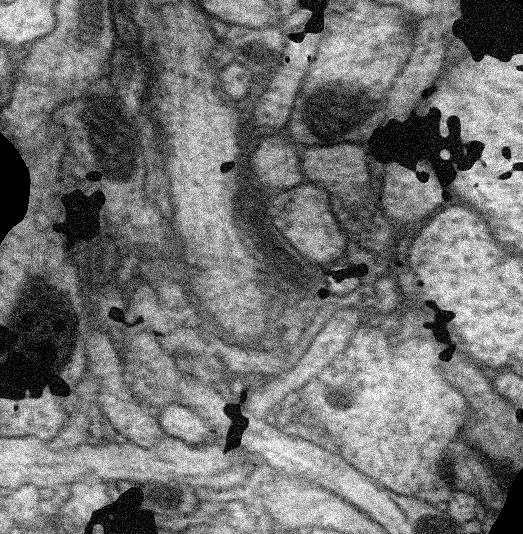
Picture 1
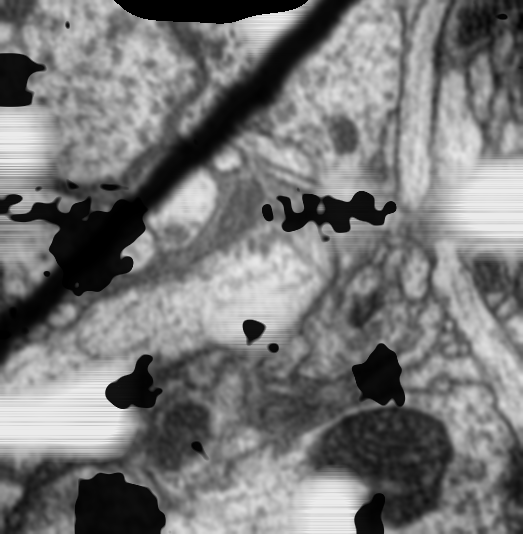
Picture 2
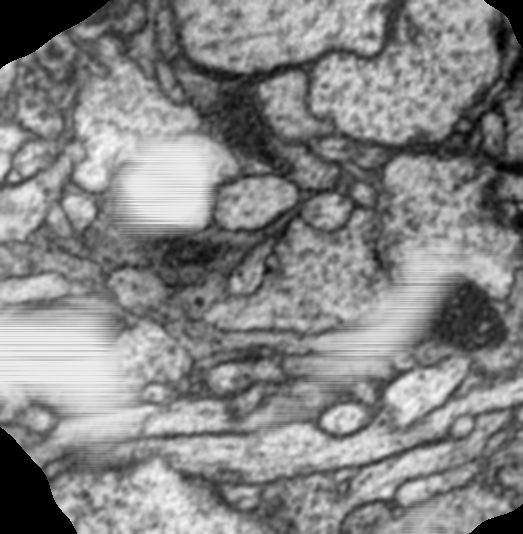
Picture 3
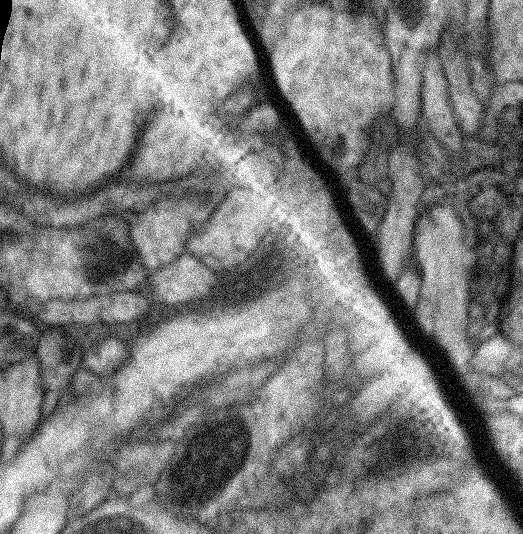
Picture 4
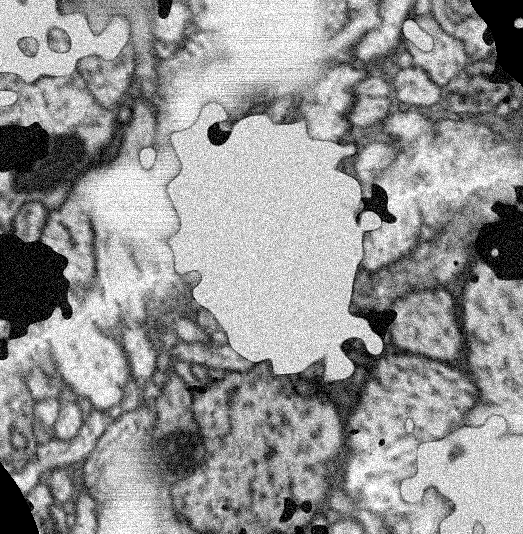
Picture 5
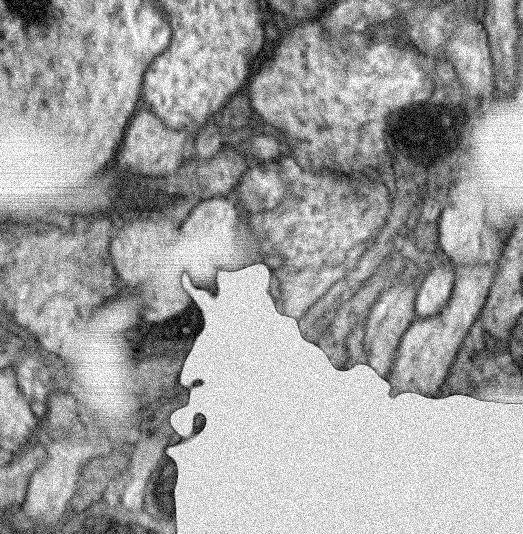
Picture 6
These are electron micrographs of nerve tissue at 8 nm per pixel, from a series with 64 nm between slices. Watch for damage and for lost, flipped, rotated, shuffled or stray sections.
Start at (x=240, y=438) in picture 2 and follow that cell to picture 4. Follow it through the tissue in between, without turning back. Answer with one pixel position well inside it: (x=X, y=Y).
(x=295, y=459)

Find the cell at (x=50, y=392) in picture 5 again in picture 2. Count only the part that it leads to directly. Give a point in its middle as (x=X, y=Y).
(x=482, y=259)

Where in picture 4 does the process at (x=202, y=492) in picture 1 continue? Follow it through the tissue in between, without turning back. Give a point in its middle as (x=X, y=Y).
(x=456, y=192)

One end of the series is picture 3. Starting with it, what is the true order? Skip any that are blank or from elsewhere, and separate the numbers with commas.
3, 6, 5, 4, 1, 2

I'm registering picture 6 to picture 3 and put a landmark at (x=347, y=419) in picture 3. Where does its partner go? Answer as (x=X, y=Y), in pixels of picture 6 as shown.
(x=437, y=292)

